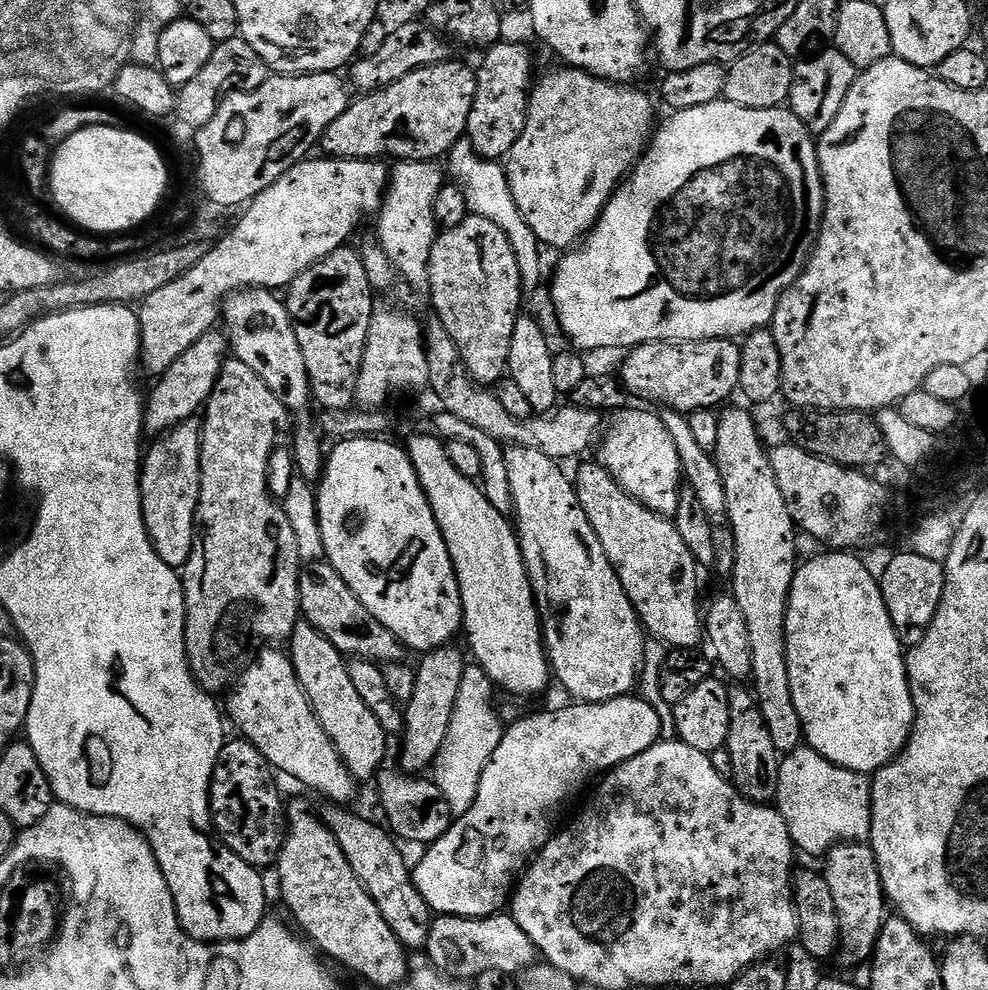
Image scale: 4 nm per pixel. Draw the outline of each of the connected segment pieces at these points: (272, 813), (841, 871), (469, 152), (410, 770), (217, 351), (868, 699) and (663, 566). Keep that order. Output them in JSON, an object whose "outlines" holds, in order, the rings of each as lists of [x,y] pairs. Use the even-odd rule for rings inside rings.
{"outlines":[[[[243,738],[229,739],[224,745],[222,754],[214,766],[212,785],[208,791],[208,805],[212,808],[214,831],[225,846],[238,858],[242,858],[253,868],[264,870],[267,864],[277,863],[280,851],[284,848],[286,837],[286,800],[280,797],[276,784],[272,781],[274,769],[267,758],[252,744]]],[[[849,842],[838,844],[831,852],[827,853],[828,865],[822,868],[824,880],[830,886],[830,895],[834,897],[836,917],[840,934],[838,937],[838,957],[844,968],[856,968],[859,964],[867,965],[871,961],[873,952],[876,951],[876,939],[880,937],[880,927],[886,919],[884,904],[886,897],[880,883],[880,866],[876,862],[876,856],[872,853],[871,847],[864,842]]],[[[467,138],[459,140],[446,157],[447,171],[452,171],[451,179],[462,190],[468,203],[469,213],[486,218],[486,222],[494,222],[502,234],[506,234],[506,242],[510,242],[510,250],[514,250],[514,262],[518,262],[520,287],[525,293],[536,292],[540,288],[540,279],[544,276],[544,260],[540,257],[542,245],[530,230],[530,222],[522,218],[522,210],[518,210],[518,202],[514,202],[514,194],[510,194],[510,182],[503,163],[485,160],[474,150]]],[[[445,646],[435,649],[423,657],[420,665],[415,665],[416,685],[414,694],[406,702],[402,712],[402,733],[404,741],[400,744],[399,771],[405,774],[424,774],[433,767],[436,755],[442,748],[446,730],[454,711],[458,686],[466,667],[466,660],[456,646]],[[408,708],[408,709],[407,709]],[[426,771],[427,772],[424,772]]],[[[209,330],[205,336],[198,338],[186,354],[182,354],[155,381],[152,393],[146,396],[144,404],[144,432],[167,434],[185,420],[193,419],[208,402],[208,396],[214,390],[220,376],[220,365],[226,359],[230,345],[223,335],[216,330]]],[[[832,550],[829,556],[816,556],[799,565],[796,577],[792,580],[792,589],[788,595],[788,613],[784,627],[784,641],[786,642],[786,662],[790,674],[790,694],[794,710],[798,710],[798,718],[804,727],[804,740],[807,747],[813,748],[822,758],[826,758],[839,768],[848,768],[851,772],[875,774],[885,768],[891,760],[899,756],[904,745],[908,743],[908,736],[912,733],[912,724],[916,721],[916,711],[912,701],[912,691],[908,685],[908,665],[906,663],[906,648],[901,644],[898,634],[894,630],[894,622],[886,610],[886,602],[882,598],[877,577],[862,561],[848,550]]],[[[598,462],[584,464],[580,473],[574,476],[576,497],[580,499],[582,510],[586,510],[586,518],[590,526],[594,526],[594,534],[602,542],[602,546],[608,555],[608,561],[616,567],[618,578],[630,598],[630,602],[636,607],[636,613],[640,616],[640,623],[649,633],[652,632],[657,641],[671,646],[673,649],[695,649],[696,644],[702,640],[702,604],[696,601],[696,560],[686,550],[686,542],[678,534],[675,523],[667,516],[659,516],[651,512],[649,508],[643,508],[632,496],[618,486],[618,482]]]]}

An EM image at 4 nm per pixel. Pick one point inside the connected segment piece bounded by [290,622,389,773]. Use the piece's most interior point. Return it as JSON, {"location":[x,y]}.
{"location":[361,741]}

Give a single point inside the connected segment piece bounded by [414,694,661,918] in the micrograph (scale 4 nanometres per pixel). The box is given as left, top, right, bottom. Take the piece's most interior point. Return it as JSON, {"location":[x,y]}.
{"location":[542,761]}

